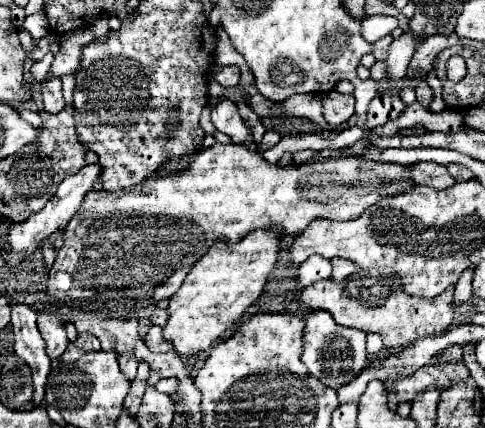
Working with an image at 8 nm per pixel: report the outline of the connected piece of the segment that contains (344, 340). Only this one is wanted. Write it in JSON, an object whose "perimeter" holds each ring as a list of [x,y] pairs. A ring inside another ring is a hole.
{"perimeter":[[[309,312],[305,318],[305,334],[303,334],[303,362],[313,376],[317,376],[323,384],[331,388],[339,388],[361,374],[367,364],[365,350],[365,334],[353,328],[341,328],[329,316],[329,312]]]}

